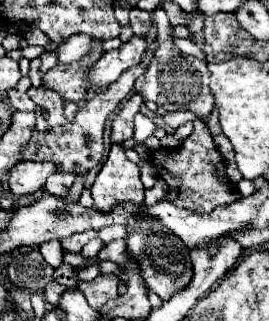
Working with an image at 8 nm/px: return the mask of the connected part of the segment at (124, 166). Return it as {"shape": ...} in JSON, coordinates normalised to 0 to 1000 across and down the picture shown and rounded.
{"shape":[[[420,449],[338,586],[353,648],[405,660],[428,636],[465,623],[524,636],[532,598],[539,592],[517,561],[517,517],[465,486],[465,461],[450,449]]]}

